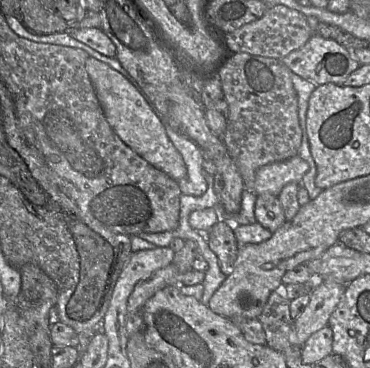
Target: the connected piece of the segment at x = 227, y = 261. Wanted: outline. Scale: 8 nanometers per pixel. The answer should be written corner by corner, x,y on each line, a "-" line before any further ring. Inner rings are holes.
219,220
207,233
208,246
217,256
221,272
228,276
234,269
239,245
231,222

